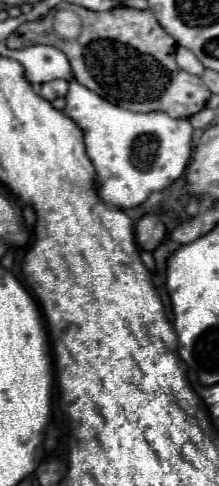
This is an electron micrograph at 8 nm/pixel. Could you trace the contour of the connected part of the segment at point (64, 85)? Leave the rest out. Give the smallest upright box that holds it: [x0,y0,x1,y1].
[40,79,68,101]

